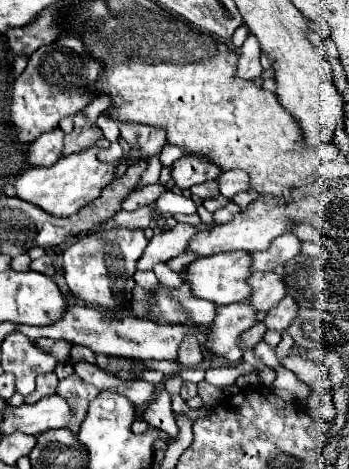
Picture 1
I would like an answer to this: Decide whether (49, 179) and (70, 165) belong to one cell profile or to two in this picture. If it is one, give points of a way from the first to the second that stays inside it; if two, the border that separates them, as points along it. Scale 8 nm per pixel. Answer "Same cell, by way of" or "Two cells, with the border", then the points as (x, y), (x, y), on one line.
Same cell, by way of (63, 178)

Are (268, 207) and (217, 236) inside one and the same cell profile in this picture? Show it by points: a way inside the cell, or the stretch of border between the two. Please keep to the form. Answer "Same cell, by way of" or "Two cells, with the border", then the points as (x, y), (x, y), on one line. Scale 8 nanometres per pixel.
Same cell, by way of (247, 234)

